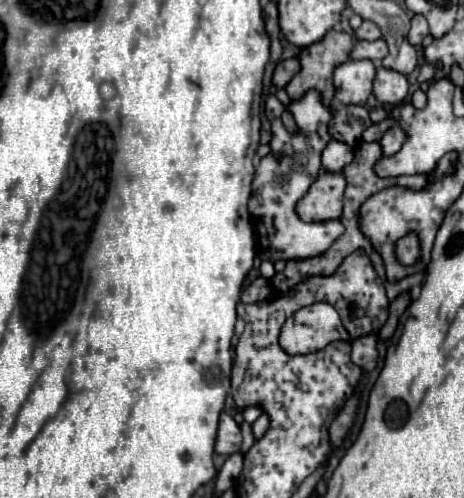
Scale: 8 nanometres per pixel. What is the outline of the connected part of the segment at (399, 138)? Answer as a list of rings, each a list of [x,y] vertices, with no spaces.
[[[399,126],[389,128],[389,130],[383,134],[383,138],[379,140],[381,150],[383,150],[383,156],[393,156],[393,154],[401,148],[403,142],[405,142],[405,134],[403,134],[403,130],[401,130]]]

